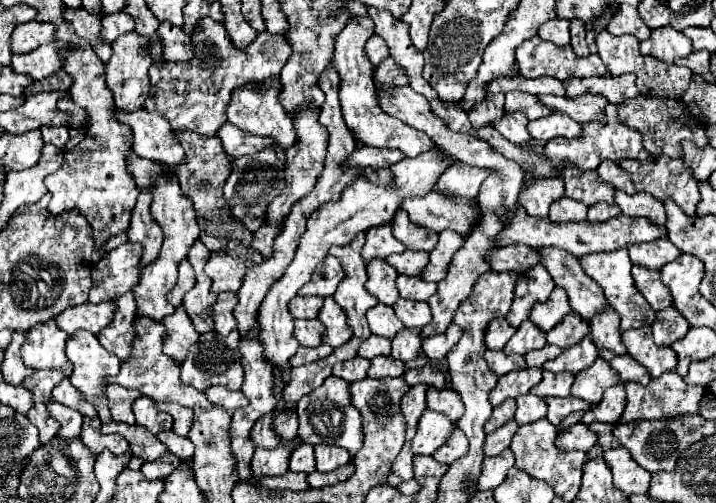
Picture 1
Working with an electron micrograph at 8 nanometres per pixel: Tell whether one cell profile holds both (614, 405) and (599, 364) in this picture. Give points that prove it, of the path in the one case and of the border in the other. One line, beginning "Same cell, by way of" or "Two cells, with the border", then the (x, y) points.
Two cells, with the border (593, 406), (600, 403), (601, 398), (604, 396), (606, 389), (611, 389), (613, 386), (619, 385), (621, 382)

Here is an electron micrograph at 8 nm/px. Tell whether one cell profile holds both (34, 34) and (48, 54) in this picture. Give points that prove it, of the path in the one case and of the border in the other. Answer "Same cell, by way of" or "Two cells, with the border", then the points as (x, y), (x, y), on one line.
Two cells, with the border (13, 54), (31, 53), (32, 51), (34, 51), (34, 49), (39, 48), (40, 45), (53, 43), (57, 40)

